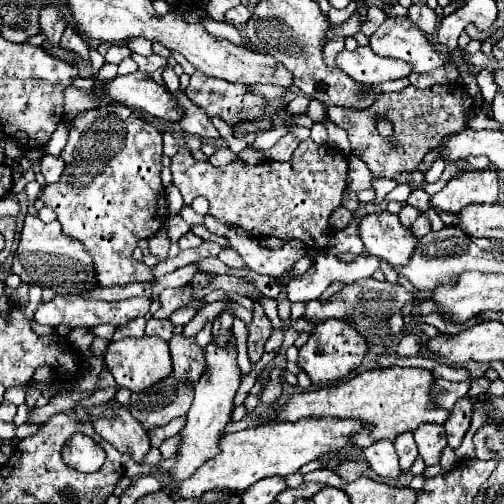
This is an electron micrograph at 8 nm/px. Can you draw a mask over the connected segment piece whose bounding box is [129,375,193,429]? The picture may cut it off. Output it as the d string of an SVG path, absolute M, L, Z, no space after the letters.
M169 375L169 377L165 377L165 381L159 381L157 387L153 387L153 391L157 393L153 397L153 403L155 403L153 413L139 413L141 407L147 409L147 405L149 405L147 397L143 393L133 393L131 403L129 403L131 415L145 429L153 429L157 425L169 423L175 417L187 415L187 411L191 407L191 401L193 401L193 385L175 381L175 377Z

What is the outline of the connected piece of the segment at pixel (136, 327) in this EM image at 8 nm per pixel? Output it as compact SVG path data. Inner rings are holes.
M133 319L121 327L117 327L115 335L113 335L113 341L119 341L119 339L125 339L125 337L141 337L145 335L145 319Z

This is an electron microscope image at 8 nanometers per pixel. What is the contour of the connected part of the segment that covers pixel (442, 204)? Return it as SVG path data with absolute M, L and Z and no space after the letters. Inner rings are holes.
M465 171L431 197L431 205L441 211L457 213L461 207L471 203L497 203L499 195L499 177L497 171Z

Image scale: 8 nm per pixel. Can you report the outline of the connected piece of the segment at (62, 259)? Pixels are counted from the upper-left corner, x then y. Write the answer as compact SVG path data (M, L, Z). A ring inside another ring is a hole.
M27 215L23 221L19 245L13 255L13 273L17 273L25 283L75 283L81 287L81 291L87 291L95 285L93 261L89 253L83 249L83 245L71 237L65 237L59 221L43 223L37 215Z

